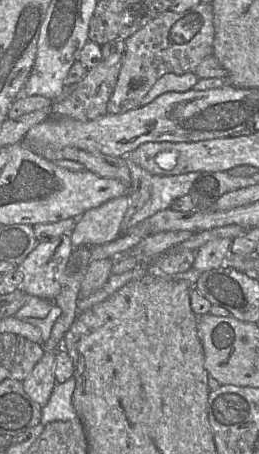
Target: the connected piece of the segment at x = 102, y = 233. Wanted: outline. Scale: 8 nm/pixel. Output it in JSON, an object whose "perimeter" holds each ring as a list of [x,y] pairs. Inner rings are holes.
{"perimeter":[[[121,196],[86,211],[76,219],[69,237],[73,247],[101,246],[122,234],[122,222],[128,209],[129,197]]]}

